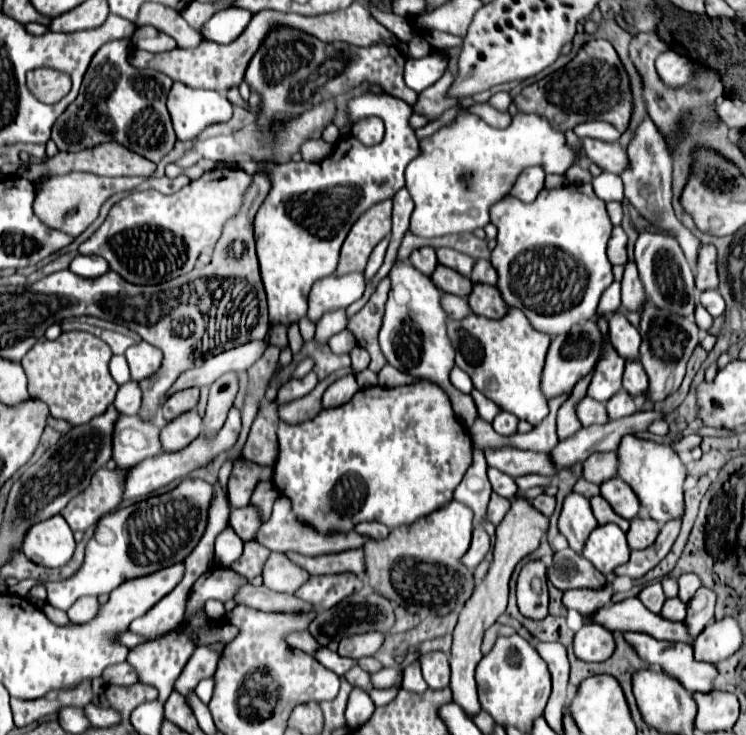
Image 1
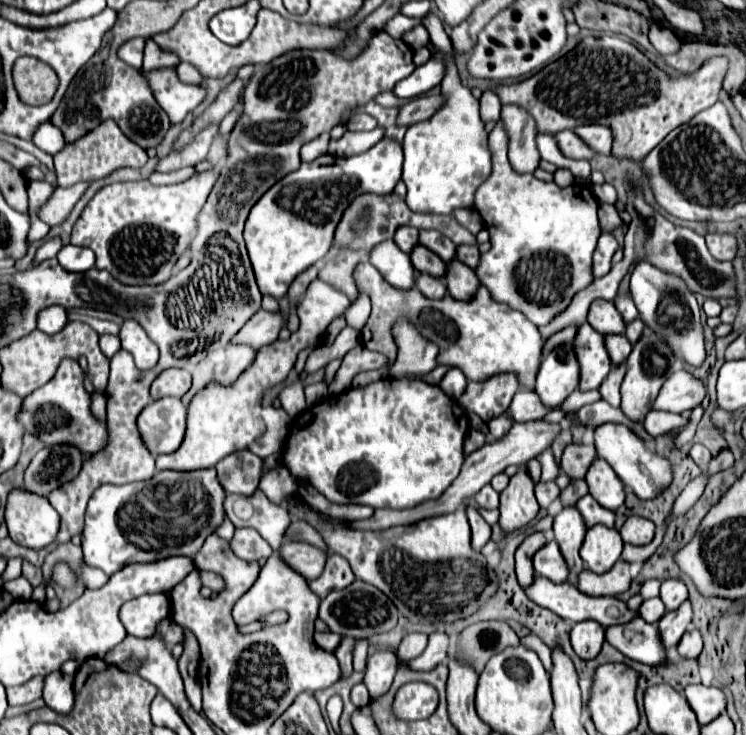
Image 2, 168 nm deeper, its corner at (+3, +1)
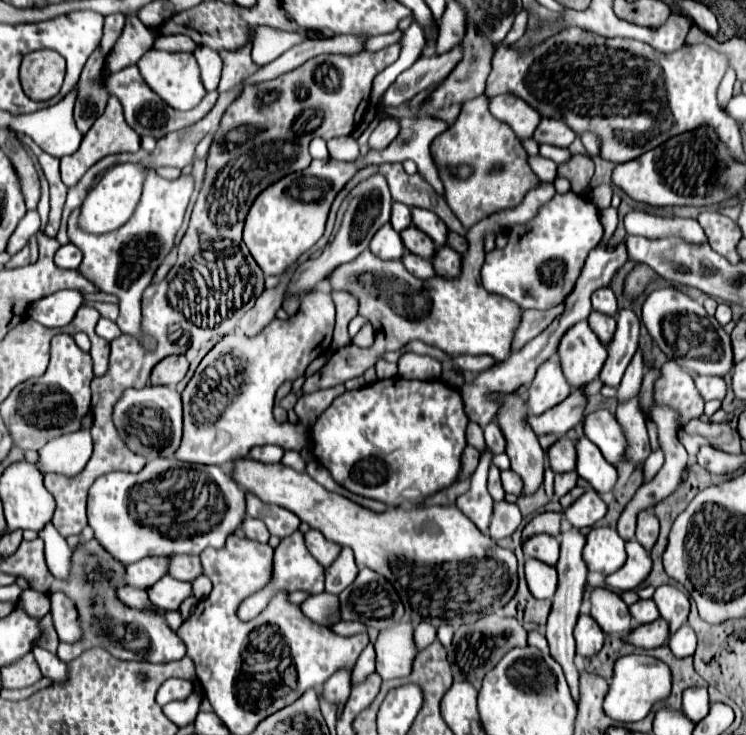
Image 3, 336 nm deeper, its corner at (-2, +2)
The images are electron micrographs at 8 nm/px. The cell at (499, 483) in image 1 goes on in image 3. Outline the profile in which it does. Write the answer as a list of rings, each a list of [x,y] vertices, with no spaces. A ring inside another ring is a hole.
[[[501,471],[501,481],[503,481],[503,489],[505,493],[513,493],[513,495],[521,495],[521,479],[517,479],[517,475],[513,475],[513,471]]]

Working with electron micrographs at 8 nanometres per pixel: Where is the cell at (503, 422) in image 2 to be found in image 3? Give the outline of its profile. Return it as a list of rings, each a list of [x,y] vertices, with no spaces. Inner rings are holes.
[[[491,421],[483,431],[485,431],[485,443],[487,443],[489,449],[493,451],[493,455],[505,453],[505,435],[503,435],[503,431],[499,429],[497,421]]]

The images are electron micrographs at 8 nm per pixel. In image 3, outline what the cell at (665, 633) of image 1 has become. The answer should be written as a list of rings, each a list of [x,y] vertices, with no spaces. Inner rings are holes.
[[[529,559],[525,563],[525,579],[533,597],[553,599],[557,591],[557,571],[553,567],[545,567],[545,563],[537,563],[537,559]]]

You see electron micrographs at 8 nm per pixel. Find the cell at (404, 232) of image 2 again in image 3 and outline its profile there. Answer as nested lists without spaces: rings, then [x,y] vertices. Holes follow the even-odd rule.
[[[393,203],[393,219],[391,219],[391,225],[397,233],[409,229],[413,223],[411,223],[411,209],[405,207],[403,203]]]

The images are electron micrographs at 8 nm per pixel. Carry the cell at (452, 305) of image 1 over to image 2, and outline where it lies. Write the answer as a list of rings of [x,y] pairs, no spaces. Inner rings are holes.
[[[418,274],[416,276],[416,288],[426,296],[426,298],[434,298],[440,300],[446,296],[446,284],[442,278],[434,278],[428,274]]]

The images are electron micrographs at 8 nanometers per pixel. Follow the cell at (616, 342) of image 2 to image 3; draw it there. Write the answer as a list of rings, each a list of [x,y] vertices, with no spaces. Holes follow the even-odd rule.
[[[593,311],[589,315],[589,325],[593,327],[593,331],[601,339],[601,343],[605,343],[605,347],[613,341],[613,335],[615,335],[615,329],[617,329],[615,317],[607,317],[607,315],[601,315],[601,313]]]

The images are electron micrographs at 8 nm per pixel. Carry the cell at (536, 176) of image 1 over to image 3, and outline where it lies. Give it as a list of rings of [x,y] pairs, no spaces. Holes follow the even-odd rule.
[[[497,95],[491,99],[489,111],[493,111],[493,115],[507,123],[513,133],[517,135],[519,141],[525,139],[533,139],[535,129],[541,123],[541,115],[537,115],[537,111],[533,107],[529,107],[529,103],[521,101],[515,95]]]

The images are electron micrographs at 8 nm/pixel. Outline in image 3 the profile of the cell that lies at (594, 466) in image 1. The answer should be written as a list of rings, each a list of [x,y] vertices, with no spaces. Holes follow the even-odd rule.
[[[561,437],[551,449],[549,449],[549,465],[555,473],[569,473],[577,469],[577,451],[575,441]]]

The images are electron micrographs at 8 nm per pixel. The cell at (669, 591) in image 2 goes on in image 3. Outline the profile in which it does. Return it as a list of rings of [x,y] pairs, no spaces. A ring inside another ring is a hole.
[[[661,585],[657,587],[653,601],[657,603],[661,617],[669,619],[671,633],[675,633],[689,615],[689,595],[683,593],[679,587]]]

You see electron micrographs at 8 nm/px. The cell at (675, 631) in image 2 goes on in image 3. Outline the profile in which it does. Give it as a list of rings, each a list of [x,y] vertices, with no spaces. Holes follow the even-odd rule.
[[[657,619],[649,625],[639,625],[633,635],[629,635],[629,643],[643,647],[643,649],[655,649],[669,641],[669,623],[665,619]]]

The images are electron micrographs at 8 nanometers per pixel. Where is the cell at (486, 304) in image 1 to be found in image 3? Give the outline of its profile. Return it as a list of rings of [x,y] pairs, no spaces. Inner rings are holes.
[[[445,245],[445,247],[437,249],[437,253],[433,257],[433,267],[439,277],[455,279],[461,275],[461,255],[457,251],[453,251],[449,245]]]

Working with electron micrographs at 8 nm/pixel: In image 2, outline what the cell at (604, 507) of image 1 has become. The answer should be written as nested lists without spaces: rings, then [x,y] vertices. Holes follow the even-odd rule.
[[[590,494],[578,500],[576,510],[582,512],[582,518],[584,518],[584,522],[586,522],[588,528],[592,528],[592,526],[596,526],[596,524],[604,524],[604,526],[608,526],[608,528],[614,526],[614,512],[606,510],[604,506],[600,506]]]

